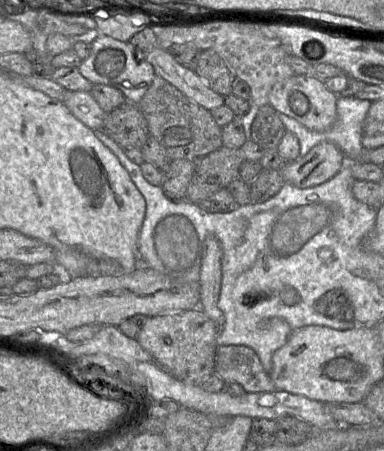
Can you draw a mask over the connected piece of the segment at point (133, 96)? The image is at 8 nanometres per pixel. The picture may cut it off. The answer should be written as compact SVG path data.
M99 34L91 43L91 53L78 67L81 75L93 85L106 85L120 90L127 102L137 105L155 78L152 65L146 60L138 60L129 42L116 40Z

